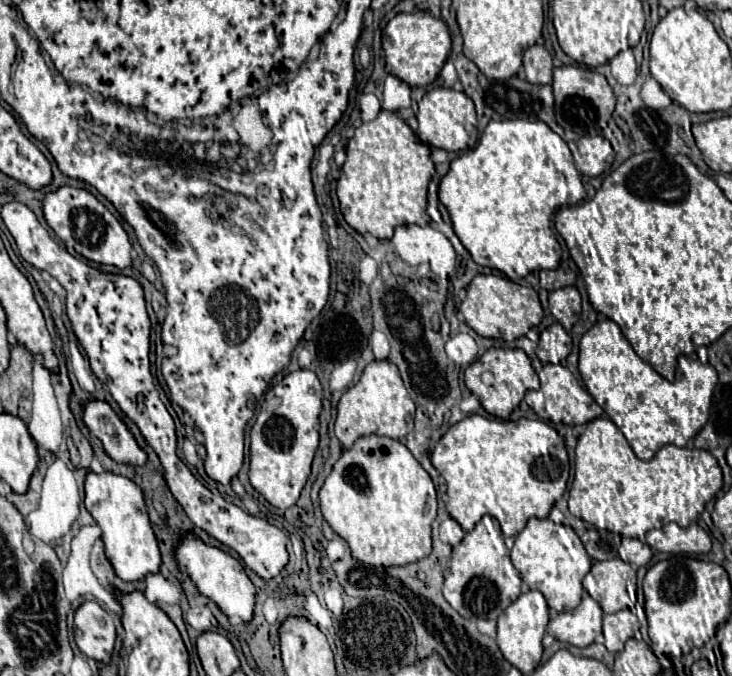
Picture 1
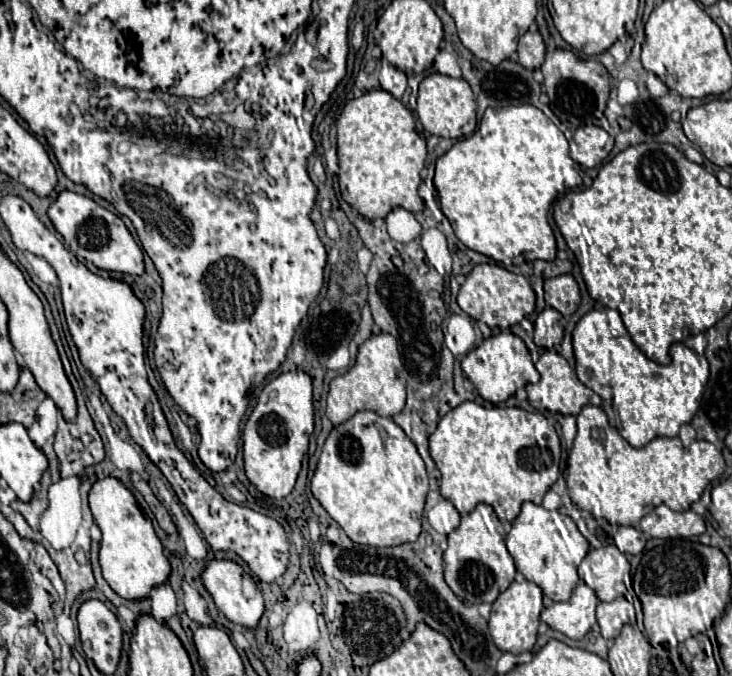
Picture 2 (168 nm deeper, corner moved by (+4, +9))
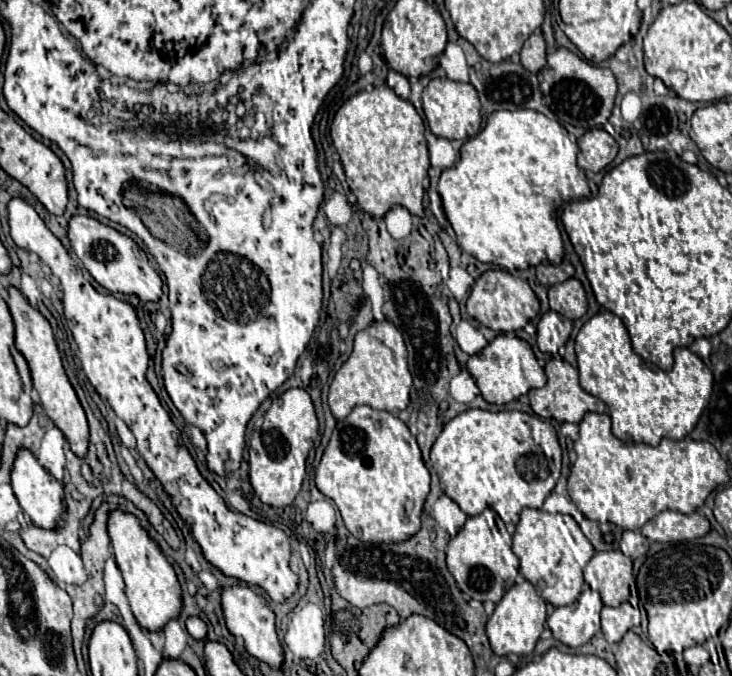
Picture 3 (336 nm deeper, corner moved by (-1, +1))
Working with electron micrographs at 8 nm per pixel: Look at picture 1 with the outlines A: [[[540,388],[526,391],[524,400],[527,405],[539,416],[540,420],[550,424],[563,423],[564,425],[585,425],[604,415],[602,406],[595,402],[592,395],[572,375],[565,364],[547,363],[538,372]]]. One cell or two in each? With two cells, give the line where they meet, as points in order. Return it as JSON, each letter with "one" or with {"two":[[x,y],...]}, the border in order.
{"A":"one"}

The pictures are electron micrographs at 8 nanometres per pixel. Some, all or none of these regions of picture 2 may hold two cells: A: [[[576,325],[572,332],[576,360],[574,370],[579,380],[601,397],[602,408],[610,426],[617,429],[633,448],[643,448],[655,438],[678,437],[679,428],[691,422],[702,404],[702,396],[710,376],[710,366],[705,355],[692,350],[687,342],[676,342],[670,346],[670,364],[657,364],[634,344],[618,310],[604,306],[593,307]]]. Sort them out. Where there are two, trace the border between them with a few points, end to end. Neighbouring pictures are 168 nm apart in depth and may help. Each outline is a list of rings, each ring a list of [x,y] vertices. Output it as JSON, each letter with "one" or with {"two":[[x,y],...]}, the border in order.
{"A":"one"}

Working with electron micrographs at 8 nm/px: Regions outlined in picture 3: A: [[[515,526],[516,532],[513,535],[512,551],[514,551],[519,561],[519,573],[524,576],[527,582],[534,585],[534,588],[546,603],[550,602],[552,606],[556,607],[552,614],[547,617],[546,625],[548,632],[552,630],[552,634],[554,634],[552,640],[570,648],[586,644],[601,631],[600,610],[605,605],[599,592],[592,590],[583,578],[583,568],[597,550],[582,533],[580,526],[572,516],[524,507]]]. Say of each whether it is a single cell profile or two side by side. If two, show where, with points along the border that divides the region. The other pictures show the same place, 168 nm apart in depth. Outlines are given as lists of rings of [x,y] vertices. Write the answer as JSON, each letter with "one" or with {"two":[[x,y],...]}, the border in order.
{"A":{"two":[[585,583],[572,603],[559,605],[556,608]]}}

